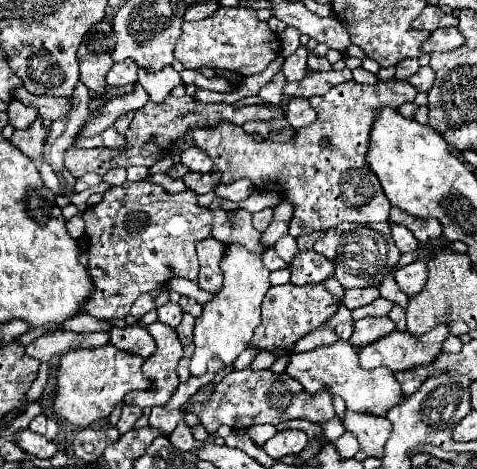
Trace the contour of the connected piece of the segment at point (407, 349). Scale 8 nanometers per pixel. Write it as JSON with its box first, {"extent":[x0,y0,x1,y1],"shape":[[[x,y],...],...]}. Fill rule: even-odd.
{"extent":[356,325,450,371],"shape":[[[438,325],[434,327],[432,331],[428,331],[426,335],[420,335],[420,337],[414,337],[410,335],[408,331],[400,333],[400,331],[392,331],[390,335],[386,335],[384,339],[378,339],[376,343],[370,343],[368,347],[360,347],[356,349],[358,357],[360,357],[360,365],[364,369],[374,369],[374,367],[388,367],[390,371],[406,371],[406,369],[412,369],[412,367],[418,367],[418,365],[428,365],[432,363],[432,359],[442,351],[442,341],[446,339],[446,335],[450,333],[448,325]]]}

